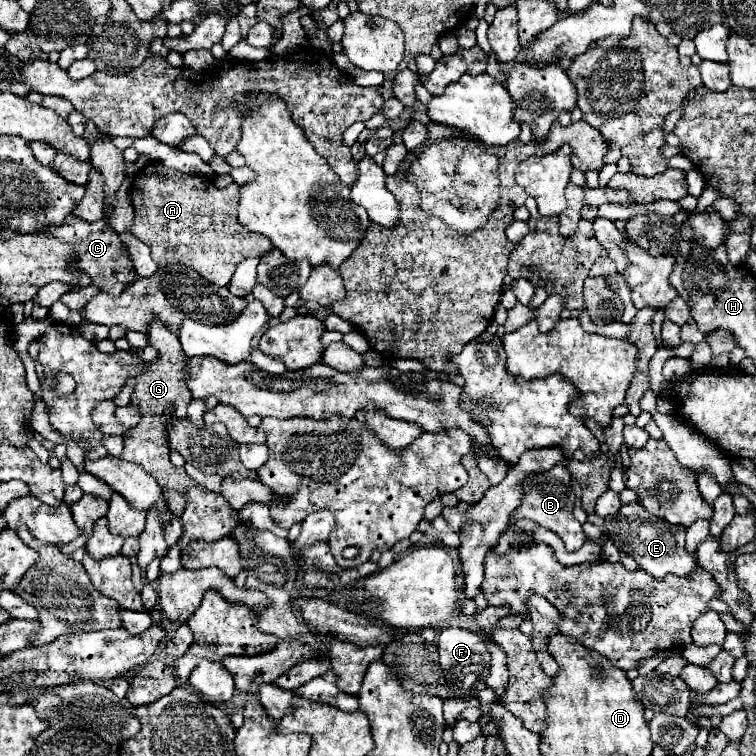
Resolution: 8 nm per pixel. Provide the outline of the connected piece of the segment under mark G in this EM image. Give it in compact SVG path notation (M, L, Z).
M153 320L149 324L147 340L149 340L149 346L157 348L159 354L153 362L143 362L143 372L135 376L137 384L135 384L135 390L133 390L133 396L131 396L131 404L137 406L139 412L143 412L143 418L133 428L133 432L125 436L125 448L123 448L121 458L127 460L127 462L141 464L151 476L155 476L159 486L165 490L169 510L179 516L179 512L183 512L183 492L195 482L187 476L187 472L183 468L177 468L177 466L171 464L165 428L171 424L171 418L185 416L187 406L191 402L191 394L187 392L187 388L183 384L183 370L181 370L185 354L181 350L177 334L173 334L159 320Z

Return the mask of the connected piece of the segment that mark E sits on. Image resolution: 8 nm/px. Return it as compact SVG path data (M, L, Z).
M637 504L631 510L627 510L627 514L623 514L623 510L619 510L617 518L605 520L603 530L609 532L609 536L613 538L617 548L631 554L633 560L639 564L639 568L645 570L647 574L651 574L657 580L663 578L665 574L691 576L699 566L697 556L689 554L685 550L685 528L673 526L667 520L653 518L645 508L641 508Z

